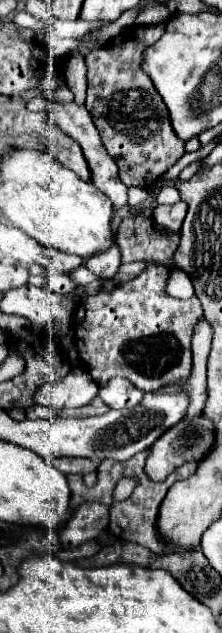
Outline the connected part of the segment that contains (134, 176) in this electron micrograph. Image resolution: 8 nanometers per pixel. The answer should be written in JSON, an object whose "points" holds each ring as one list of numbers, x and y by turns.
{"points":[[164,23,132,25,122,33,124,35,116,35,98,51,92,51,86,59,86,109,100,131,106,151,120,167,122,183,128,187,148,189,184,155,184,141,174,133,162,97,140,69,142,51,162,37]]}

